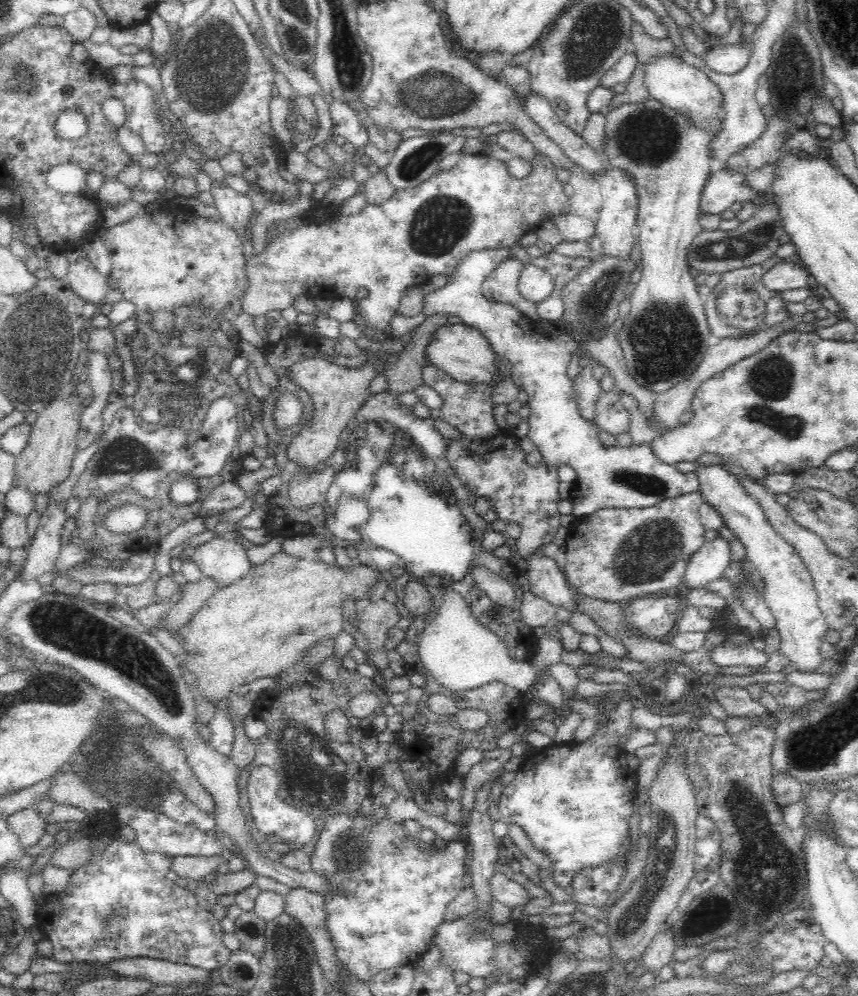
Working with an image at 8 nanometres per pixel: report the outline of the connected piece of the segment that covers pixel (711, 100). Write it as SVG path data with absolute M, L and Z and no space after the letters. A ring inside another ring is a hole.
M666 53L648 60L643 77L644 85L650 98L660 104L686 114L695 122L695 125L705 130L721 130L725 110L723 109L723 95L713 80L700 69L687 64L674 54Z

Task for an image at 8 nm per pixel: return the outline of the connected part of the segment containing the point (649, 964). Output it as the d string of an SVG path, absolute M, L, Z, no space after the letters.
M662 930L650 942L650 945L641 956L640 962L644 965L645 972L652 973L657 977L662 966L666 966L673 960L677 949L676 940L673 938L673 930Z

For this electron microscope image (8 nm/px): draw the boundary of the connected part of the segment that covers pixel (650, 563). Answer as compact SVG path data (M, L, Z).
M690 492L662 500L649 508L602 508L593 514L575 518L565 540L564 574L567 584L576 593L617 603L677 587L684 582L689 558L705 543L705 529L699 518L703 503L700 492Z

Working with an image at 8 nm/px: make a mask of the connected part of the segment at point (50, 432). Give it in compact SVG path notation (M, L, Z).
M75 392L66 399L54 399L37 413L35 422L31 424L32 432L28 445L22 454L16 457L14 486L27 487L33 496L49 495L53 488L70 476L74 455L77 452L80 414L84 408L82 398Z

